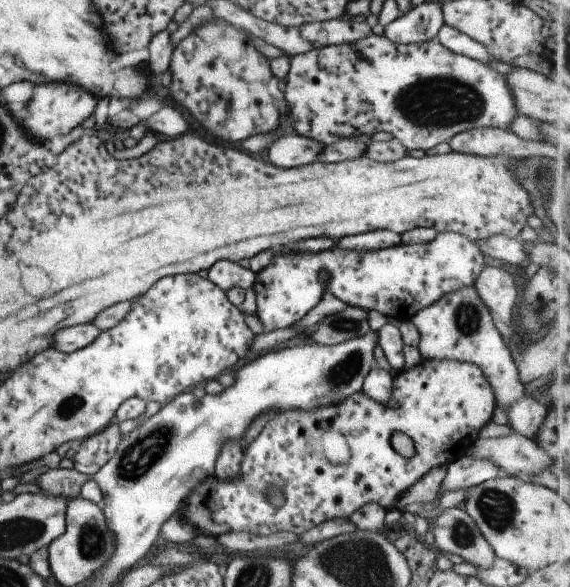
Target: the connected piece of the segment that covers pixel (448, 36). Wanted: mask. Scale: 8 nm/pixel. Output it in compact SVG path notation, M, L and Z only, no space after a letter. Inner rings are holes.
M442 24L439 28L436 40L445 47L445 49L472 60L483 63L486 61L501 61L501 59L489 54L485 46L473 41L458 29L449 27L447 24Z

